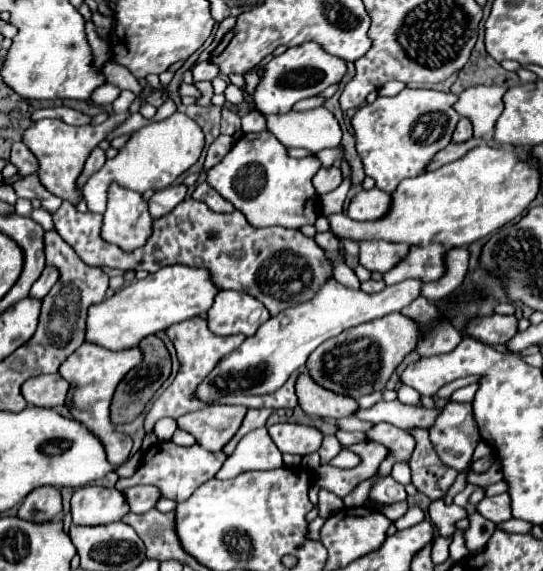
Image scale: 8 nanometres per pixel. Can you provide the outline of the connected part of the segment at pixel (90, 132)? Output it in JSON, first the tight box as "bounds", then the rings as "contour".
{"bounds":[24,90,134,204],"contour":[[[122,90],[120,96],[114,100],[114,114],[100,126],[68,126],[60,120],[40,120],[24,132],[24,144],[40,162],[38,178],[52,194],[56,194],[62,200],[70,200],[72,204],[76,204],[82,198],[82,192],[76,188],[76,178],[80,176],[88,154],[92,152],[92,148],[98,146],[100,140],[104,140],[106,132],[110,132],[118,122],[122,122],[128,116],[128,106],[134,98],[134,92]]]}

